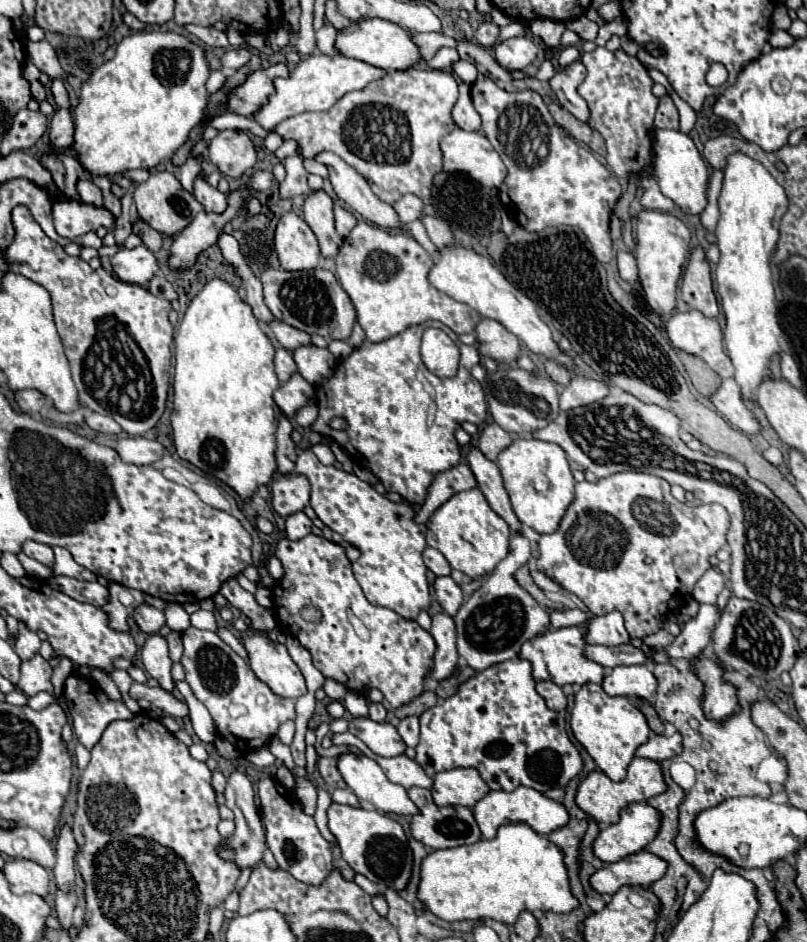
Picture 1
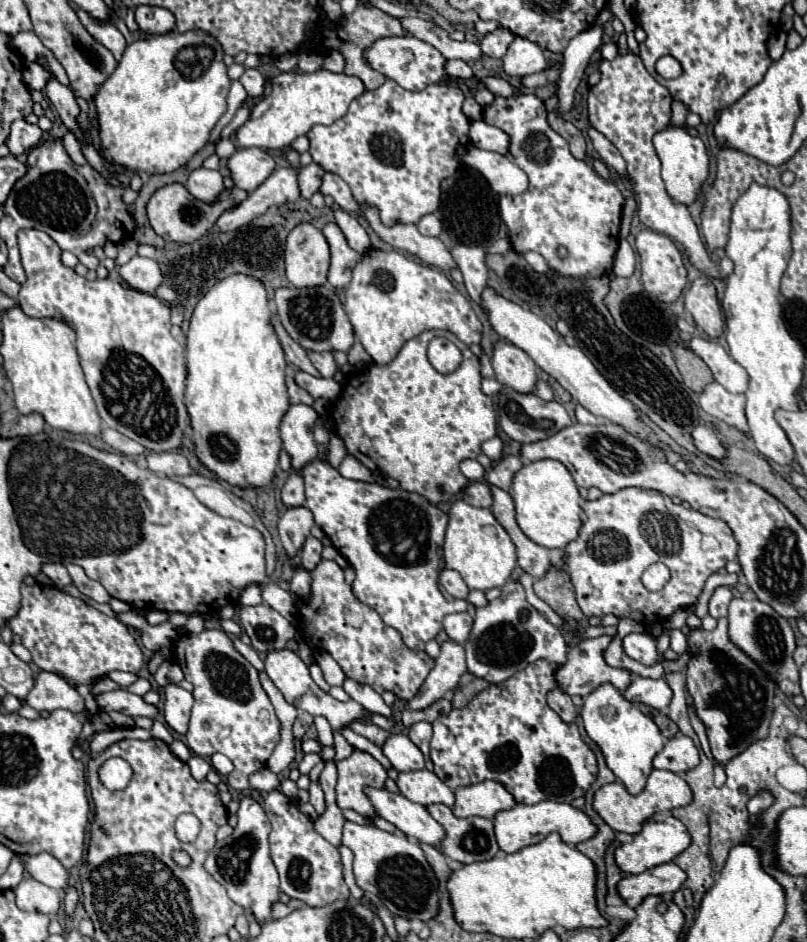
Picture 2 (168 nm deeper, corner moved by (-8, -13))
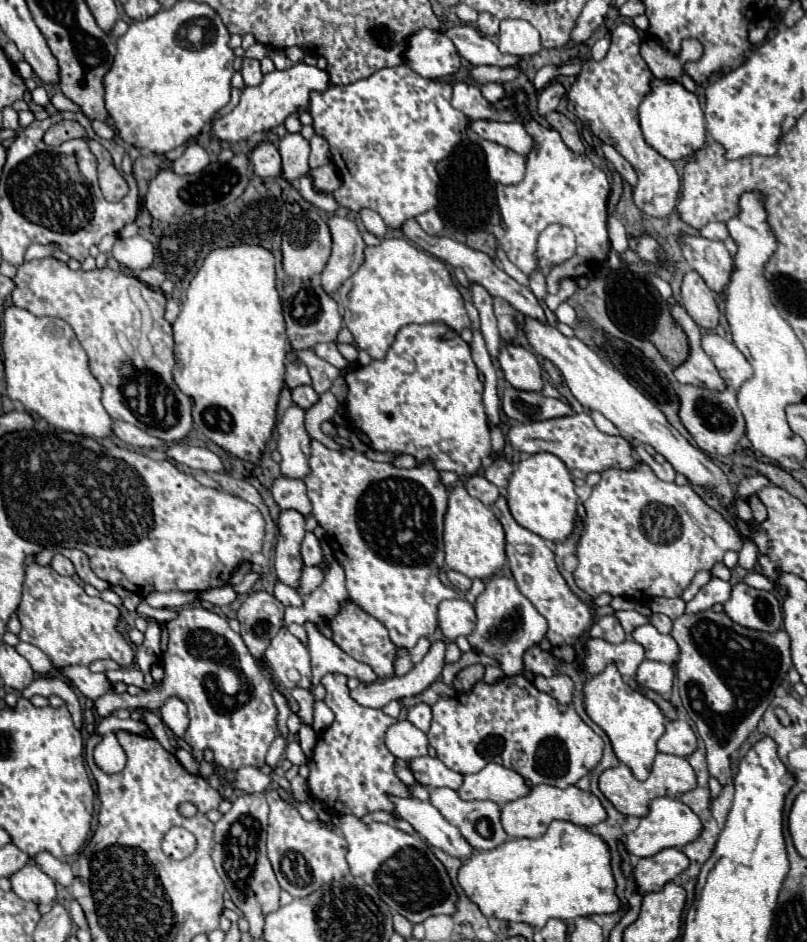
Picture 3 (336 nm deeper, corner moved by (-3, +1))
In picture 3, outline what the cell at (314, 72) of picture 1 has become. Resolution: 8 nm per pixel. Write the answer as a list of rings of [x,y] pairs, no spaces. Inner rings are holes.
[[[301,61],[283,71],[275,69],[263,77],[261,85],[243,89],[239,105],[231,113],[227,113],[225,117],[221,117],[213,123],[213,133],[221,141],[237,143],[241,139],[249,139],[253,133],[259,133],[259,131],[273,131],[275,127],[283,125],[283,121],[289,115],[309,109],[311,91],[323,93],[327,89],[329,89],[329,73],[315,65],[307,65]]]

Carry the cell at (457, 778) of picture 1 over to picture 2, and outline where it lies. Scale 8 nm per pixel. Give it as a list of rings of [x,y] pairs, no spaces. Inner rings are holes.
[[[482,781],[468,787],[458,787],[456,791],[456,805],[454,815],[456,817],[486,817],[494,819],[496,813],[516,807],[514,797],[502,783],[498,781]]]

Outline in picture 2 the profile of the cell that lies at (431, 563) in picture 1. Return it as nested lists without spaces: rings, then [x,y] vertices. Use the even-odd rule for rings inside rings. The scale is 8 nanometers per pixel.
[[[444,569],[440,573],[440,585],[454,597],[454,599],[466,599],[468,597],[468,585],[464,583],[464,579],[460,577],[458,571],[452,569]]]

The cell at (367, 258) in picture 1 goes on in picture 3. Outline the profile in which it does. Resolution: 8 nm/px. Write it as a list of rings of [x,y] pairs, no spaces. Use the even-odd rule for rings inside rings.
[[[383,239],[375,247],[365,247],[365,261],[357,273],[339,287],[339,299],[345,313],[345,325],[371,359],[383,359],[397,331],[409,323],[443,321],[451,327],[453,335],[469,327],[465,299],[453,283],[445,263],[409,245],[407,239]]]

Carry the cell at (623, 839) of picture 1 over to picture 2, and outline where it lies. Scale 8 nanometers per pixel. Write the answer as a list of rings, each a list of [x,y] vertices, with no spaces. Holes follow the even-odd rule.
[[[656,813],[652,815],[640,833],[634,835],[632,843],[624,843],[616,849],[616,863],[624,873],[642,873],[656,865],[668,863],[678,857],[690,845],[690,833],[682,821],[678,821],[672,813]]]

